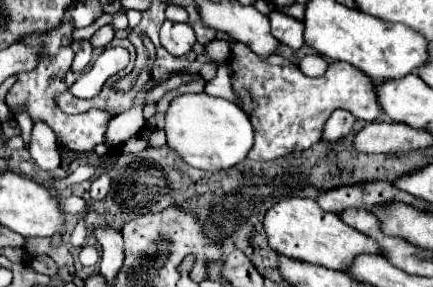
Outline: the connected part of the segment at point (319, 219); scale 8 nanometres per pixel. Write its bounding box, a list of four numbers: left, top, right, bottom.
[264,197,378,271]

